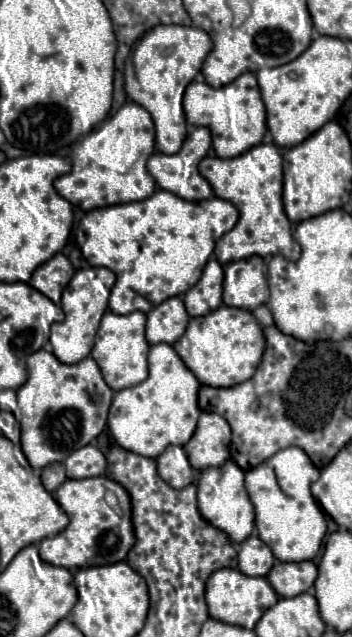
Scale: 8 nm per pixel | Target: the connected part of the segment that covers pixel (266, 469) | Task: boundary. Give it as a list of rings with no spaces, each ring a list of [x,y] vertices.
[[[298,448],[280,450],[274,458],[262,462],[262,466],[246,472],[246,490],[256,508],[256,532],[262,542],[268,542],[280,562],[304,562],[320,552],[327,522],[322,508],[310,494],[310,484],[316,482],[318,476],[318,468],[310,462],[306,452]]]

